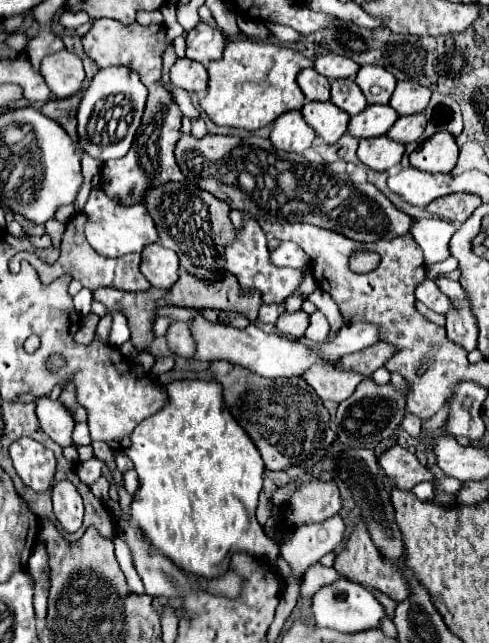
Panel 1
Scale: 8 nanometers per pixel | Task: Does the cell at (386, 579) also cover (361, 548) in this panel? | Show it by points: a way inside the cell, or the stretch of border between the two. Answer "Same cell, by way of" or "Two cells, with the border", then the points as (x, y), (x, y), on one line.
Same cell, by way of (364, 575)

